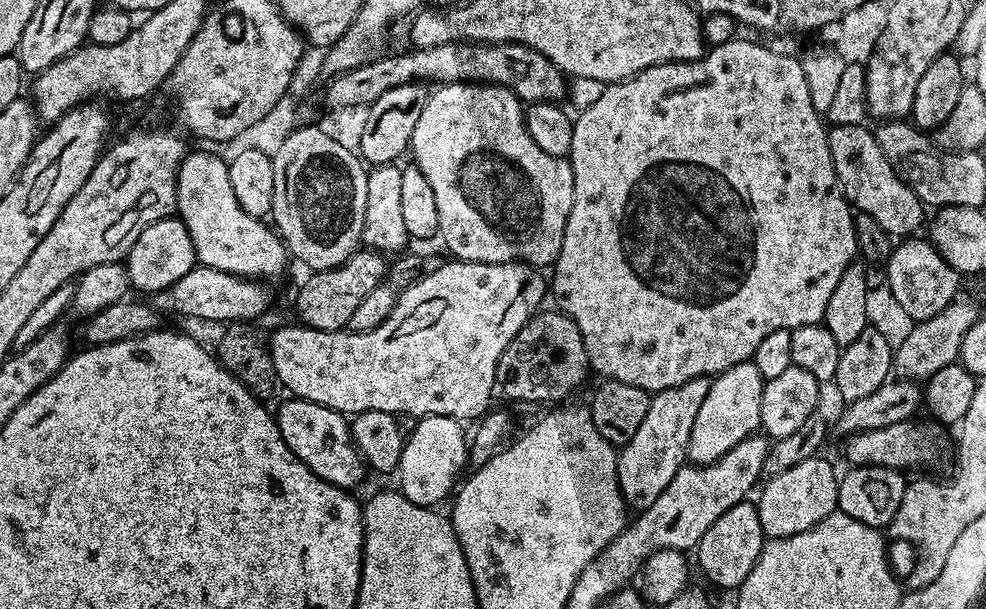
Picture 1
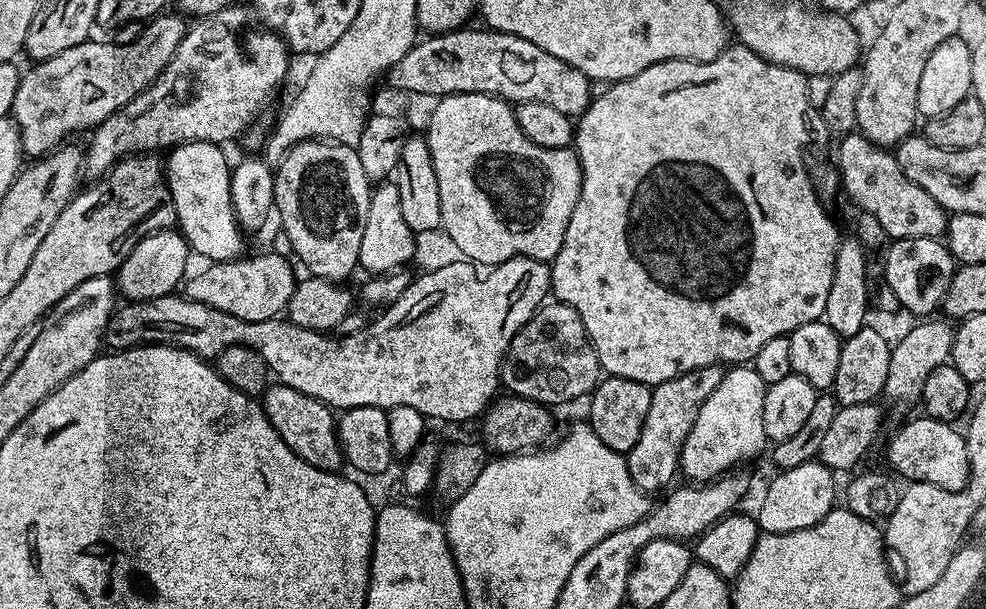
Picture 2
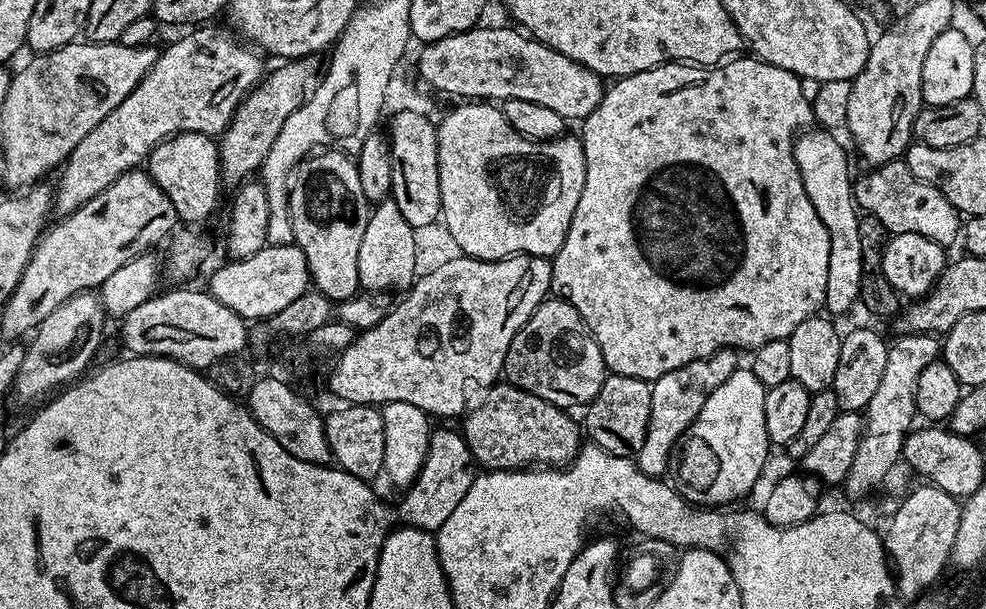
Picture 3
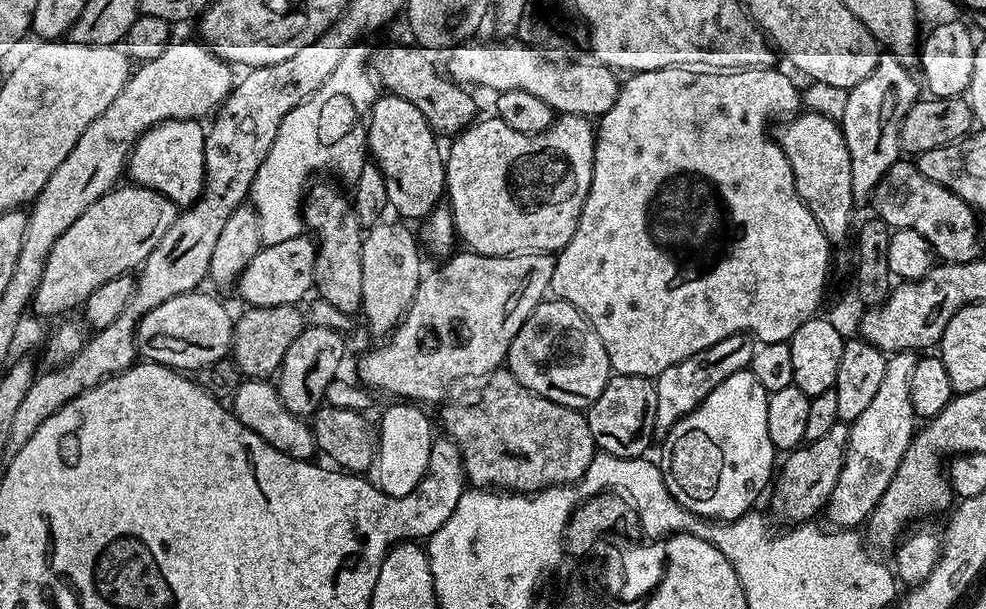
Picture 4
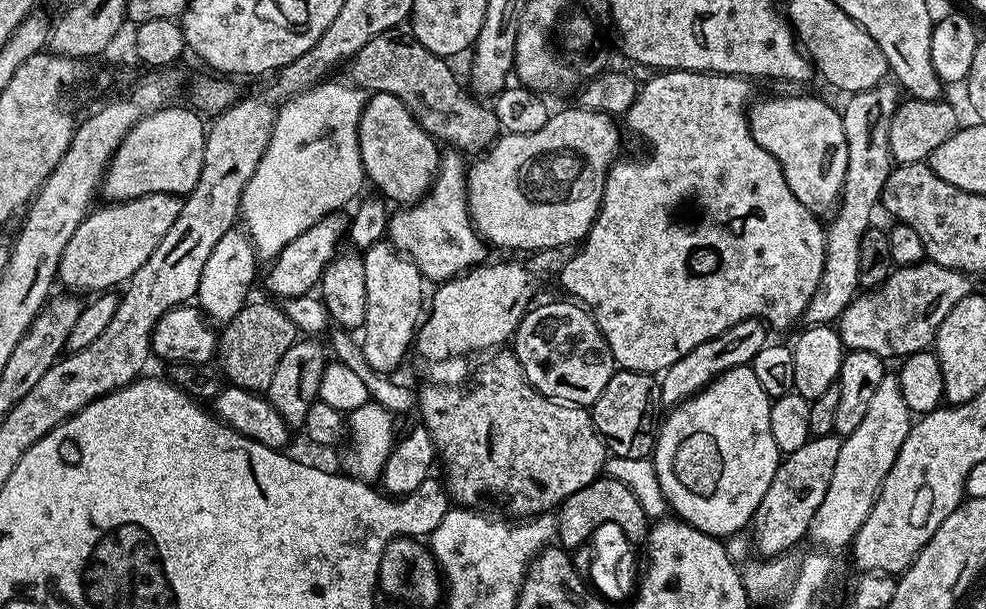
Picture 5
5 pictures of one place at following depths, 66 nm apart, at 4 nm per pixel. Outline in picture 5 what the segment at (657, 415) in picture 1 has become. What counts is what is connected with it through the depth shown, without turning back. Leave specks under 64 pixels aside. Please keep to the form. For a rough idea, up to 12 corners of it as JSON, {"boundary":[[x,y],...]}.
{"boundary":[[755,318],[682,354],[659,377],[661,405],[681,404],[751,365],[769,329]]}

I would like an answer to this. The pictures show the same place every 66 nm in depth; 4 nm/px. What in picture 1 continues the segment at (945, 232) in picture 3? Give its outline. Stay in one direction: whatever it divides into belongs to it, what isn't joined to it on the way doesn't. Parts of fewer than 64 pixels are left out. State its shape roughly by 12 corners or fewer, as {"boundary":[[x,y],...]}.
{"boundary":[[828,128],[836,183],[893,238],[921,231],[925,205],[894,174],[875,131]]}

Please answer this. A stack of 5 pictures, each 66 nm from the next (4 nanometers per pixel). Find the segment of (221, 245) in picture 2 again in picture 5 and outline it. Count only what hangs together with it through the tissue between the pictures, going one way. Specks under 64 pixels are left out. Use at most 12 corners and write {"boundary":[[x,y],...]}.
{"boundary":[[191,107],[142,117],[104,171],[105,201],[183,198],[202,174]]}

